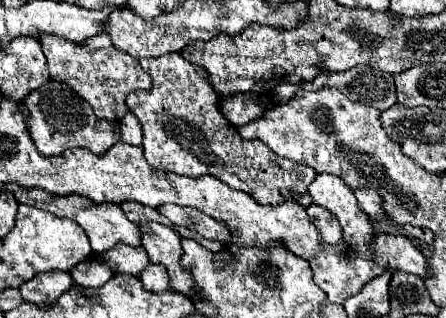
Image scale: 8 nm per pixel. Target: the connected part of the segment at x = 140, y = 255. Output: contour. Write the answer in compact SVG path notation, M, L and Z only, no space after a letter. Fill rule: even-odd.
M116 244L108 252L98 254L98 260L102 260L108 268L112 268L114 274L124 272L132 276L140 276L144 268L150 264L148 254L142 246L130 246L130 244Z

